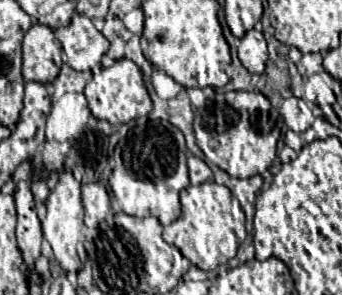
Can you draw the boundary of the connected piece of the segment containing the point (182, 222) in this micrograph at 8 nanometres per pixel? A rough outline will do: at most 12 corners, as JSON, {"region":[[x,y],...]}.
{"region":[[187,186],[163,240],[201,270],[236,256],[245,214],[227,186]]}

